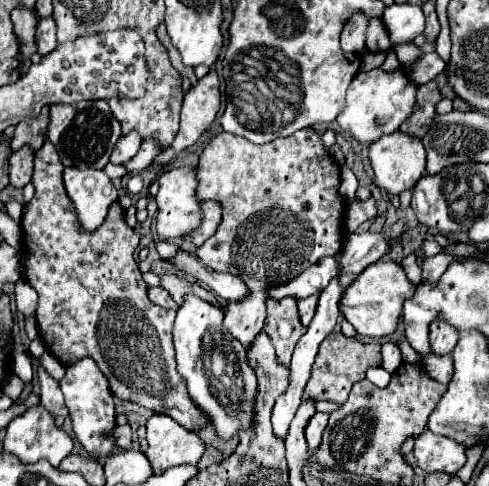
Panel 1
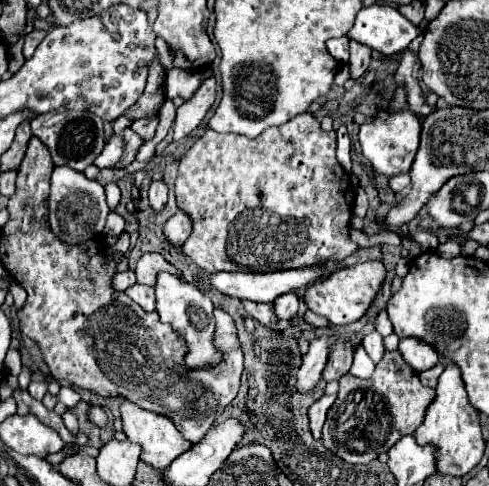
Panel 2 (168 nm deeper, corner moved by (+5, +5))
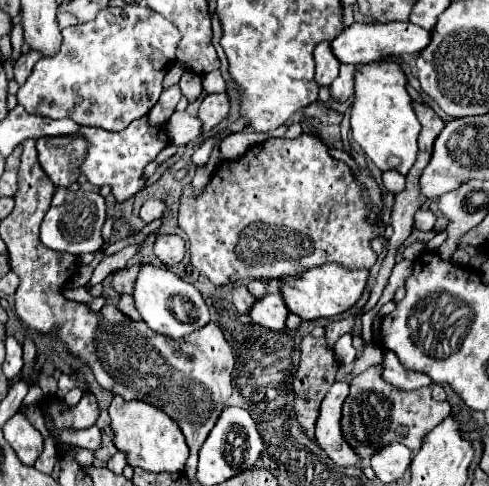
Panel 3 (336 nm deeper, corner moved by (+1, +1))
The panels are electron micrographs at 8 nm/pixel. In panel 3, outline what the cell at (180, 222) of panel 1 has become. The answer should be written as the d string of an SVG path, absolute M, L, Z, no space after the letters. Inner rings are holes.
M149 198L149 200L147 200L143 206L141 206L139 216L141 216L141 220L143 220L145 224L149 224L149 222L159 220L159 218L163 216L163 210L165 210L165 202L163 202L163 200Z

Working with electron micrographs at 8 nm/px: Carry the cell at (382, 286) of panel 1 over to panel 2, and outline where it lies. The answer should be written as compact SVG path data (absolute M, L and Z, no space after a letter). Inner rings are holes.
M375 260L375 262L363 262L347 268L339 268L331 272L327 278L321 278L313 282L307 292L303 294L303 302L307 308L319 316L325 316L333 324L351 324L359 320L367 308L371 306L377 290L381 288L381 282L385 278L385 266Z

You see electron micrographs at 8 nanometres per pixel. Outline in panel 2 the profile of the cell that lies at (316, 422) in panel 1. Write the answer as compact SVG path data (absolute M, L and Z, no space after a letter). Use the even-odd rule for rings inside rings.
M325 394L321 396L311 408L309 408L309 420L311 420L311 432L313 432L313 438L315 440L321 440L321 428L323 428L323 422L327 418L327 410L331 408L331 404L335 402L337 394Z

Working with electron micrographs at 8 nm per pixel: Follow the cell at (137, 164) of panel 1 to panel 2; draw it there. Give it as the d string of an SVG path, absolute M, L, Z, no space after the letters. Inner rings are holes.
M157 110L153 116L149 116L149 118L139 118L139 120L135 120L131 126L133 126L133 130L137 130L137 134L141 134L141 138L151 140L151 138L155 136L157 124L159 124L159 110Z

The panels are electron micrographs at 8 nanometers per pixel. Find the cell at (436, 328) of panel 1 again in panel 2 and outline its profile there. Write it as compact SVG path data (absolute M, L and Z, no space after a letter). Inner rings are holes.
M405 338L399 342L397 352L411 366L413 372L425 372L439 362L439 354L425 342L417 342L417 338Z

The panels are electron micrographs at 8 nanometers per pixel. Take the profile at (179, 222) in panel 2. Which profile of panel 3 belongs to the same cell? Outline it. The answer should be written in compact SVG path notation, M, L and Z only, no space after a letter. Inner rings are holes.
M159 234L155 240L155 254L167 266L175 266L185 256L185 240L177 234Z

